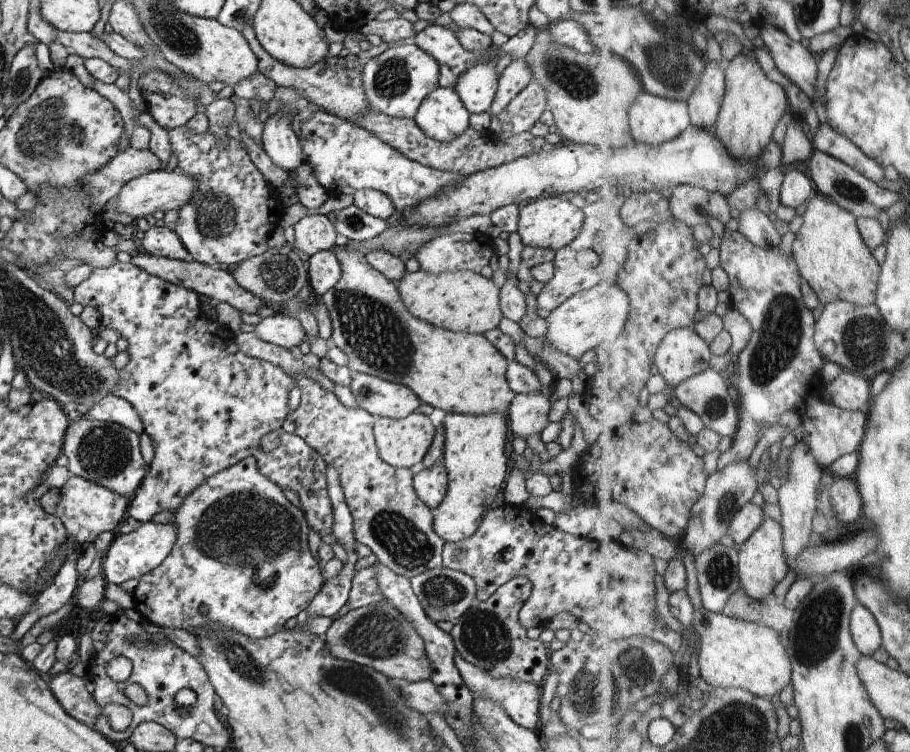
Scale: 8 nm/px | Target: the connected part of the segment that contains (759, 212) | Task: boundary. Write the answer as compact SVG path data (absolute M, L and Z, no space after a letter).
M761 208L747 210L741 214L740 230L752 242L764 248L774 248L784 242L784 236L776 226L775 217Z

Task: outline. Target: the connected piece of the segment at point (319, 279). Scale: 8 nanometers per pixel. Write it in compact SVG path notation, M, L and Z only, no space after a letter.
M331 249L316 251L307 261L310 288L323 295L341 277L341 266Z

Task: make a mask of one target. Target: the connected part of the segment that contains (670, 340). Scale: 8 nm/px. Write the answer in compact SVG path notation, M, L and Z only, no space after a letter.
M680 327L671 330L666 335L665 341L662 342L662 346L658 351L657 371L666 378L668 385L677 388L690 377L712 369L714 355L712 346L696 328Z

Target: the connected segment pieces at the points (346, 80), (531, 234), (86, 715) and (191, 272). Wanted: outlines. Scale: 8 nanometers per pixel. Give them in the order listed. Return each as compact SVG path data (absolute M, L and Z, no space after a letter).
M247 27L240 31L246 37L248 44L254 51L258 59L258 68L263 75L271 78L278 88L296 89L299 95L302 95L313 108L323 109L327 113L332 113L338 118L357 121L367 113L376 113L372 110L370 103L367 101L366 91L362 82L363 66L358 61L357 55L347 55L344 57L324 57L324 60L306 67L305 69L296 68L286 63L276 60L267 50L259 43L255 30Z
M558 195L536 199L519 210L517 232L524 247L538 247L556 252L568 246L582 230L585 212L582 201L564 200Z
M72 672L60 673L54 675L49 687L70 716L90 727L94 719L103 714L103 710L96 704L93 694L86 689L85 681Z
M137 254L131 258L131 263L138 268L145 270L152 276L157 276L169 283L183 286L184 288L195 290L200 295L205 295L211 299L231 304L242 314L254 314L258 308L264 306L263 300L245 288L239 286L234 280L232 274L226 271L225 267L218 269L212 268L210 265L202 264L198 261L183 261L178 259L157 257L151 254Z

